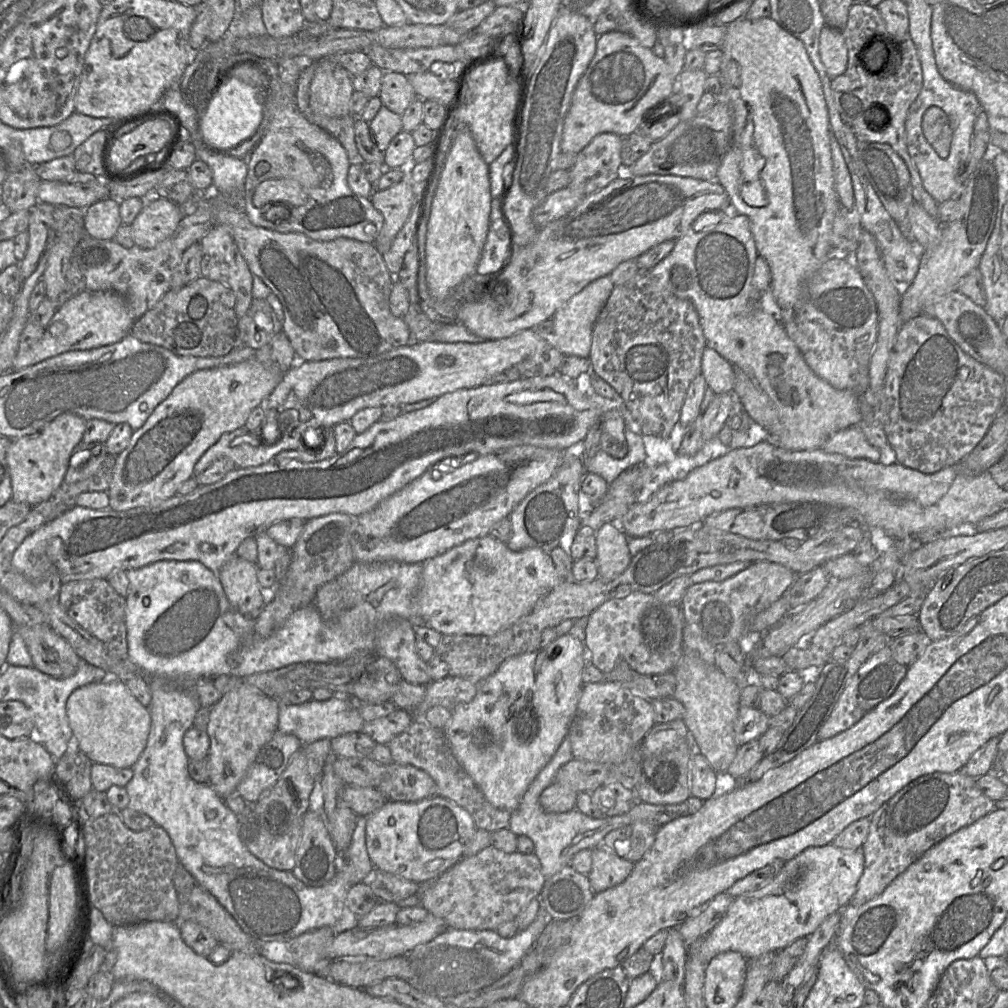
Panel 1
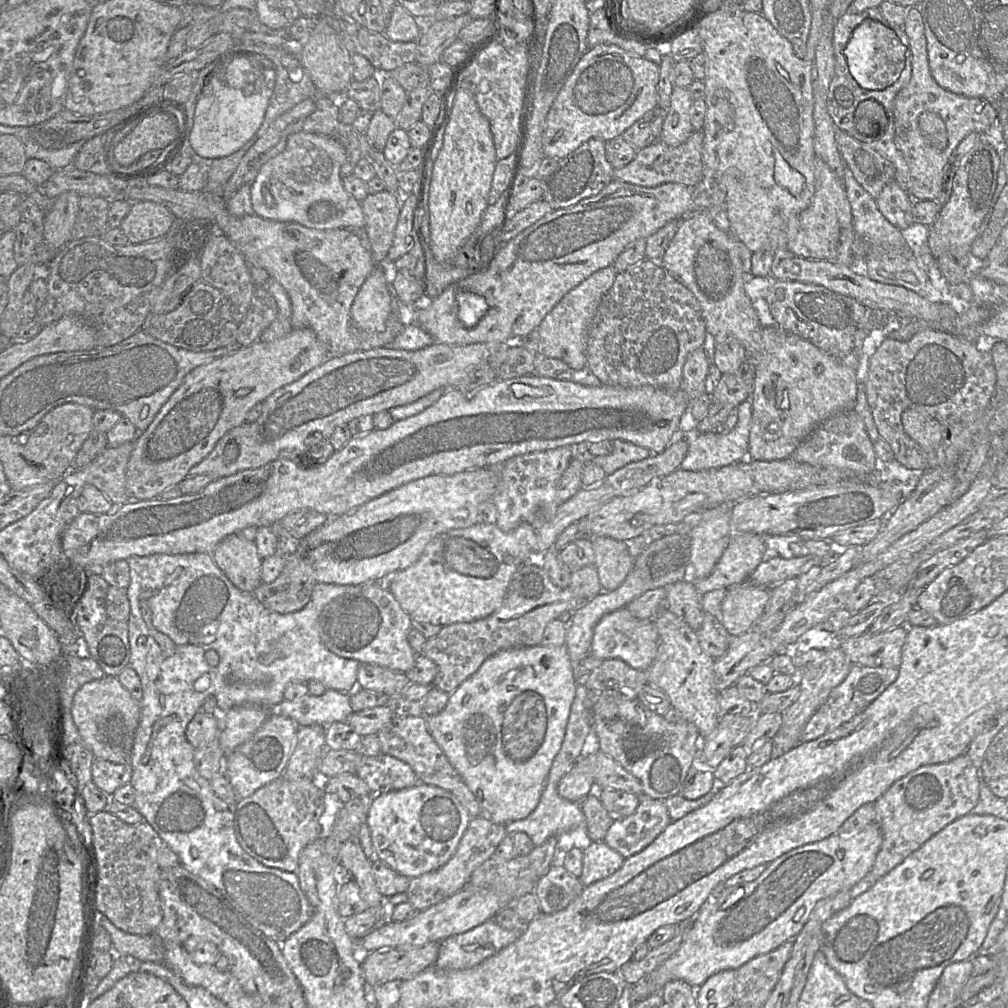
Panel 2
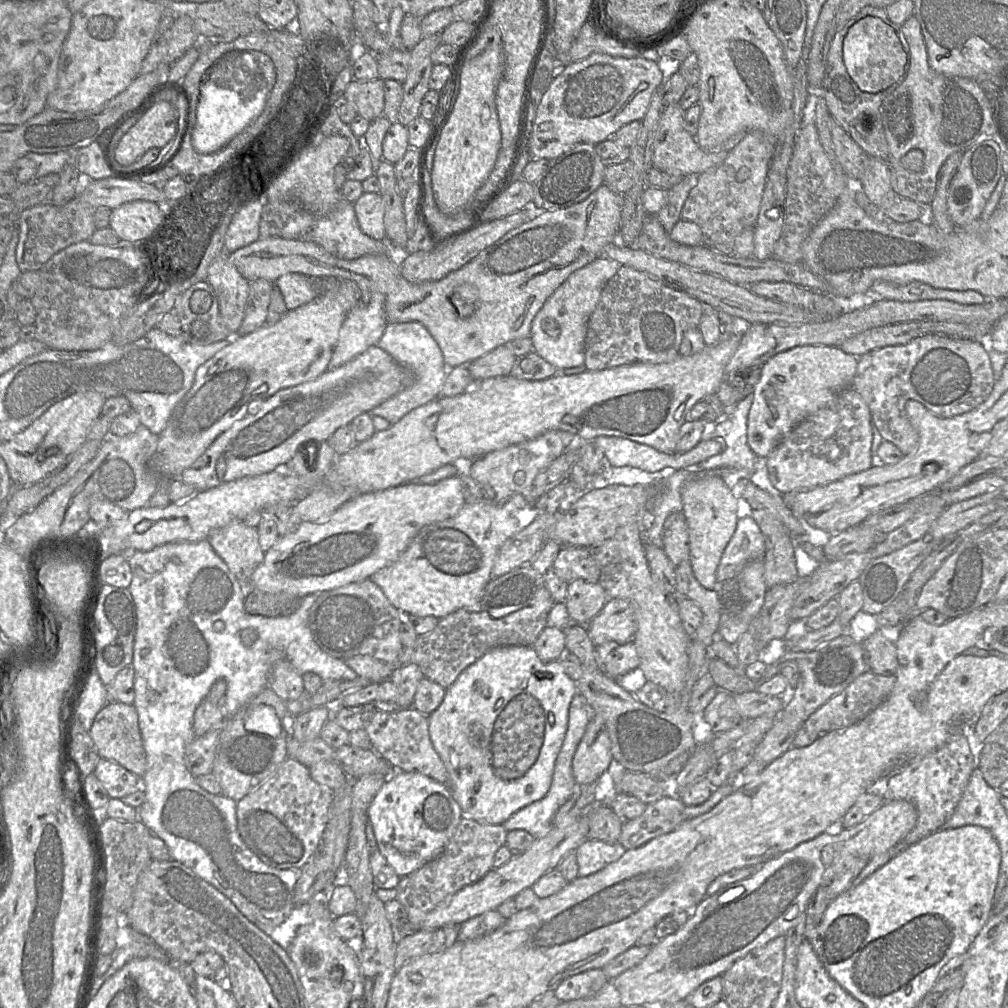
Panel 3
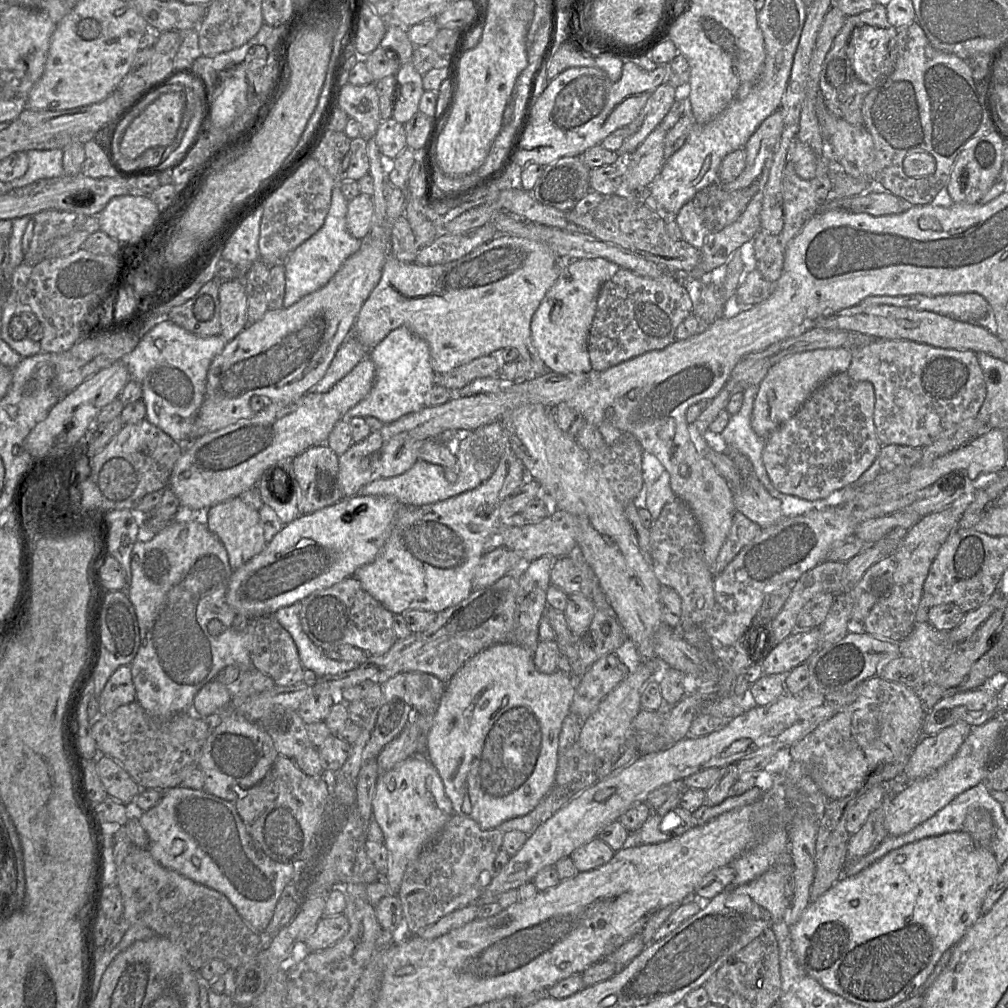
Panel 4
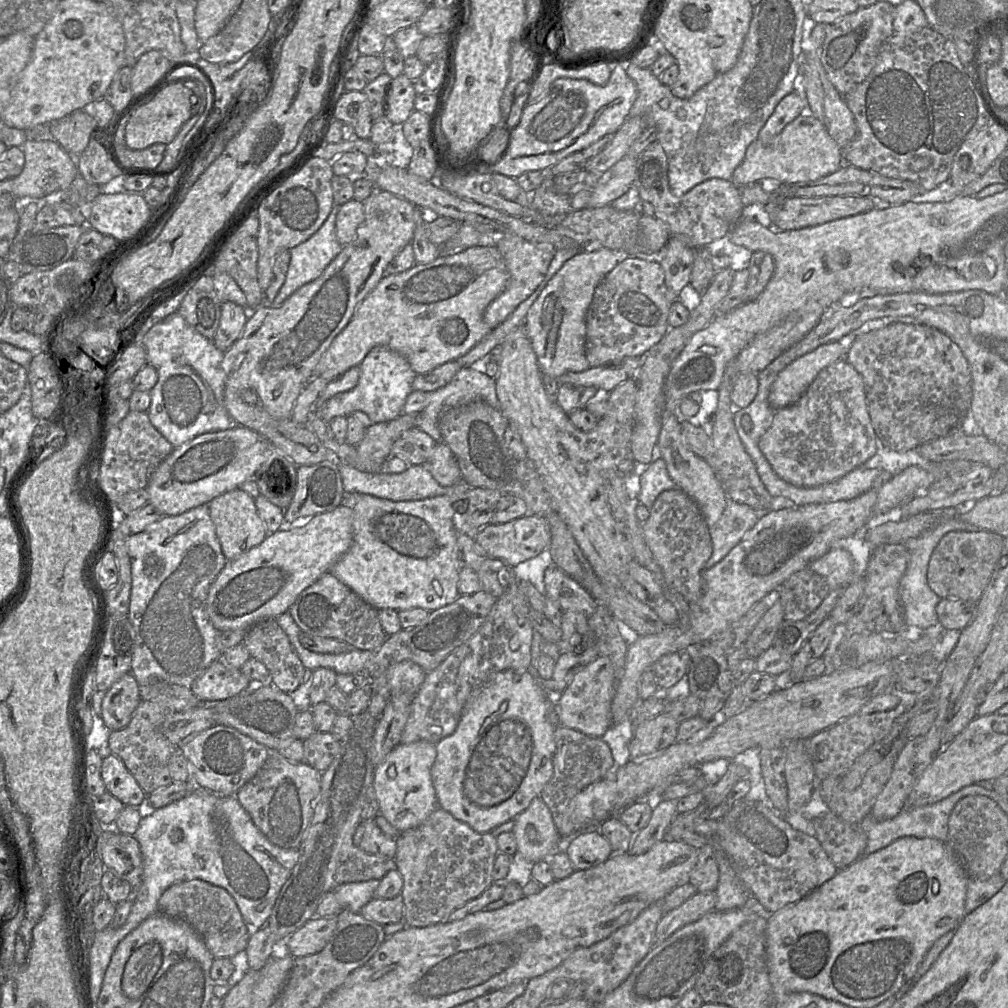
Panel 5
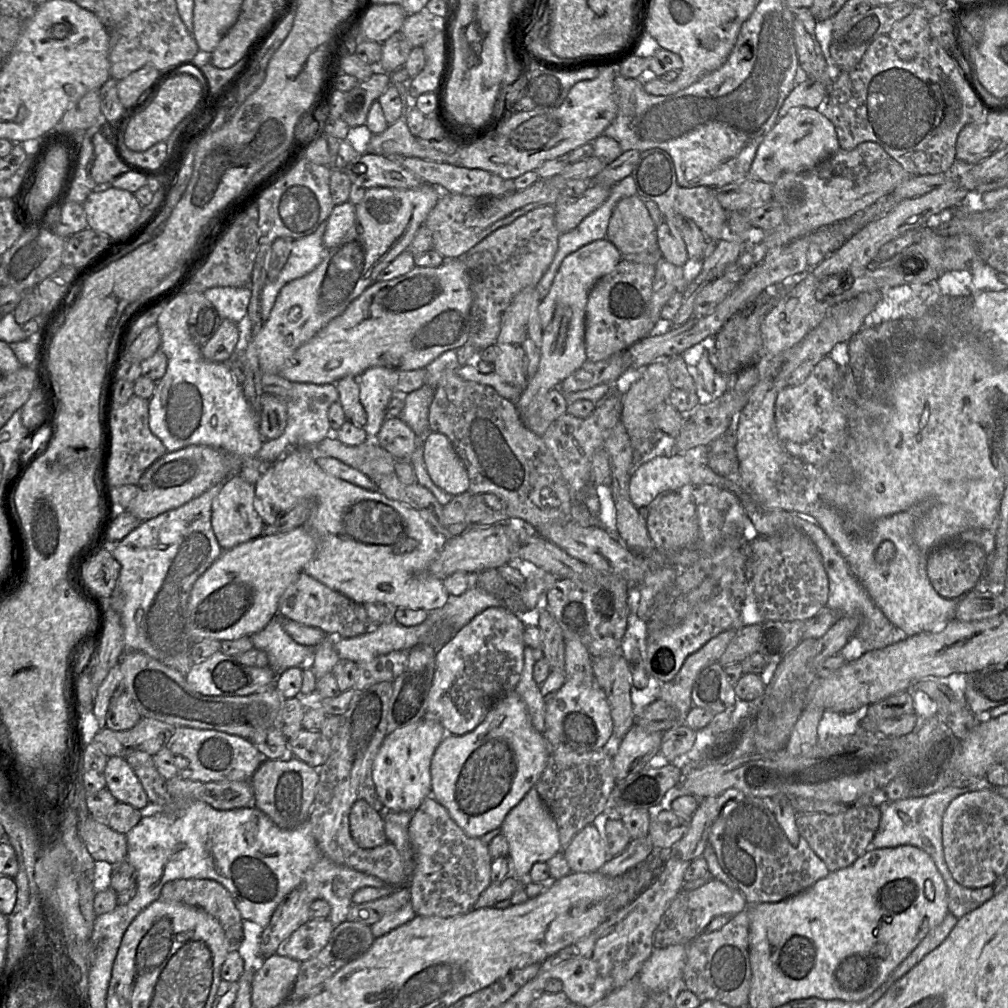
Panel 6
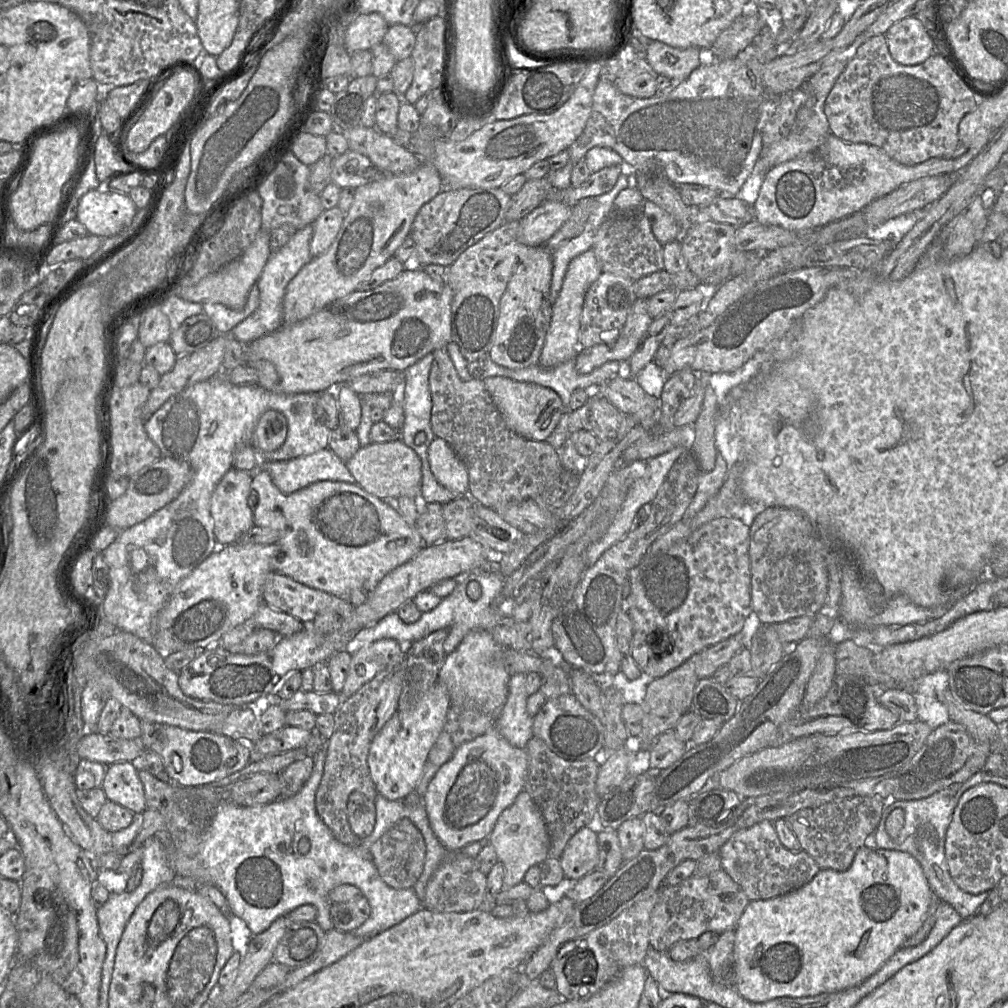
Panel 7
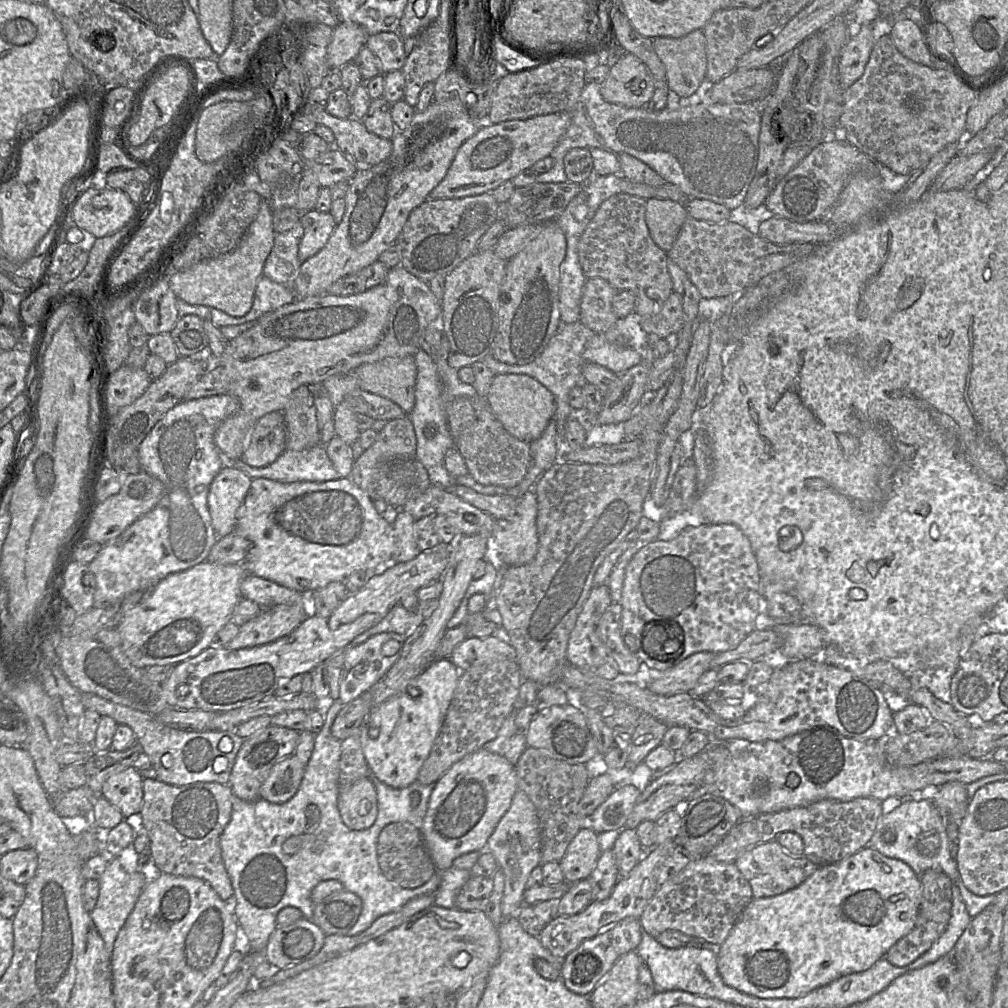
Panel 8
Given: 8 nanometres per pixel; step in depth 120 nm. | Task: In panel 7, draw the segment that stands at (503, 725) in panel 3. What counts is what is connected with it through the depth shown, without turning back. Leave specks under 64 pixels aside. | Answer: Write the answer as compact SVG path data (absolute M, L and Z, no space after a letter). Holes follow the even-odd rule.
M494 725L485 734L461 744L444 763L423 796L429 824L448 852L489 837L498 817L524 790L528 770L525 748L513 746Z

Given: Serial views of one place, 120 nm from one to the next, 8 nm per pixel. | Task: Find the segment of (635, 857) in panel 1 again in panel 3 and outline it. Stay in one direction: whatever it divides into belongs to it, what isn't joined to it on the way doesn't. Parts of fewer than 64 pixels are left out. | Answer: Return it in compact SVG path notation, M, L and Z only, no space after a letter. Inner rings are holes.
M676 794L662 796L647 804L640 816L622 823L617 843L624 850L630 850L672 832L686 819L684 809Z

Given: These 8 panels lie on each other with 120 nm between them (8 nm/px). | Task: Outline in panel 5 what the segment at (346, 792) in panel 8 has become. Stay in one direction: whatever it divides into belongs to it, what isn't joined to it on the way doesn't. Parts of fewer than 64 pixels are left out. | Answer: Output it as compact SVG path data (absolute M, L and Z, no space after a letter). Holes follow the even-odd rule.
M375 820L361 822L353 836L354 844L366 853L395 858L397 852L396 839L386 835Z

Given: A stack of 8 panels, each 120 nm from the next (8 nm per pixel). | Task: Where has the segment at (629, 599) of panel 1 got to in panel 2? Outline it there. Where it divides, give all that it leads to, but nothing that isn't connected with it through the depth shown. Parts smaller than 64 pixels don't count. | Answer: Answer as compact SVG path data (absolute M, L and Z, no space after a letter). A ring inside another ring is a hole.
M627 607L603 616L594 628L590 653L599 659L621 659L637 670L649 668L658 648L658 631L653 619L638 619Z

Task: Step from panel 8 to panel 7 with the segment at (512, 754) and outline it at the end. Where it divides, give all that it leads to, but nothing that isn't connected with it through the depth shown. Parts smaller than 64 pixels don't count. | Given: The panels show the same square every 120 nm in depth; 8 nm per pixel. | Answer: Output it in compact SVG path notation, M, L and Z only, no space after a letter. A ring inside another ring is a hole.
M526 674L511 675L506 704L495 722L499 733L513 746L525 748L533 735L533 718L527 712Z

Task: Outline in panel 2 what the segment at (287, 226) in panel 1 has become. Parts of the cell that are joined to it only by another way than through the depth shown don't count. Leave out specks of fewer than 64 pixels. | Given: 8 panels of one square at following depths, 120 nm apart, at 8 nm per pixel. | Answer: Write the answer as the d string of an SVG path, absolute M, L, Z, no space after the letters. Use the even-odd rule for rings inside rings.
M303 130L292 134L284 151L261 167L250 186L254 213L265 219L297 222L313 229L364 229L361 202L343 187L340 169L345 160L344 146L332 137Z

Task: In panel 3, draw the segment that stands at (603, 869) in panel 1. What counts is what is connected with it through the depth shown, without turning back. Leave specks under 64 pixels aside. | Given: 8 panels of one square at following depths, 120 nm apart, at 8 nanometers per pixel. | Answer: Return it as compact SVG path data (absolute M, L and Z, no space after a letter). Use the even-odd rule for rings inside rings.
M587 838L575 852L578 863L578 876L585 877L618 860L625 850L618 843L607 843Z

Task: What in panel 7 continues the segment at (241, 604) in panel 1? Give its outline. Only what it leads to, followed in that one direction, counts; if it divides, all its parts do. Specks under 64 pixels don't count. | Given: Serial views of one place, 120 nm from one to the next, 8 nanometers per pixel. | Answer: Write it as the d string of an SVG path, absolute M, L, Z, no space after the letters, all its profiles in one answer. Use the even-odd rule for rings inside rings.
M232 467L215 487L210 500L213 532L218 546L234 543L254 526L248 505L253 473Z

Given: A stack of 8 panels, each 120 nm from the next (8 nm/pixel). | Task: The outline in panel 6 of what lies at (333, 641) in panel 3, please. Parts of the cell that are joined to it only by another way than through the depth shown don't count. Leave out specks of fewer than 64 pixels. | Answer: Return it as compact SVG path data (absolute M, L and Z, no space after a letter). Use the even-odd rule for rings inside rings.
M304 572L299 574L279 598L278 614L297 623L321 629L335 638L352 638L373 627L363 605L328 588Z

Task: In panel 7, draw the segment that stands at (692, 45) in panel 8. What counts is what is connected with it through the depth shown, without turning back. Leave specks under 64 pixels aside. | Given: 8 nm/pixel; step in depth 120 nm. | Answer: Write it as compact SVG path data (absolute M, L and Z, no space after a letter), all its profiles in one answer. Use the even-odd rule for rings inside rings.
M653 40L647 46L647 62L657 75L673 81L673 87L684 81L704 61L704 51L698 47L676 48Z

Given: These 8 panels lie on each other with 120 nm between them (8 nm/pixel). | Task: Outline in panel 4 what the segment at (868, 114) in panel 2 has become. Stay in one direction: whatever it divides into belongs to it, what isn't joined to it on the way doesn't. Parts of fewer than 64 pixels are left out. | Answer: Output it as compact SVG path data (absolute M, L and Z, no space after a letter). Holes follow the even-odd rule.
M877 3L871 10L864 11L860 14L848 16L845 23L836 35L822 65L820 73L819 87L824 99L824 103L830 113L847 121L855 126L864 126L862 116L862 105L865 96L878 85L866 84L859 80L855 75L850 58L847 54L848 42L852 32L860 26L870 25L884 30L888 37L890 45L895 45L897 41L898 29L888 22L886 7Z

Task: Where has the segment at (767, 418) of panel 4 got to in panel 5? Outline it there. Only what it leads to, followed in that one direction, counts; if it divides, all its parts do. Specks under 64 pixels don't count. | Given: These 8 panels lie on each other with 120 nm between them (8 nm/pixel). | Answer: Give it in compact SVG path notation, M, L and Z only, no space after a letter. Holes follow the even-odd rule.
M833 341L795 359L771 385L769 404L772 409L776 411L798 401L823 368L845 359L846 354L842 346Z

